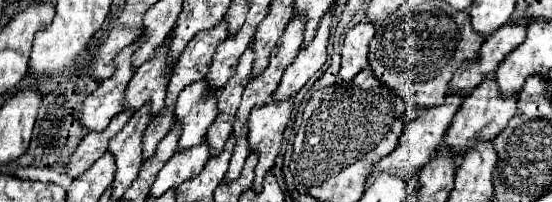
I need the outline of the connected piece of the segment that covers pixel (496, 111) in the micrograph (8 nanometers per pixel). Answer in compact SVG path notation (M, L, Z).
M490 75L486 81L482 81L482 85L478 85L478 89L474 89L474 93L470 93L470 97L464 97L464 103L452 121L444 143L458 155L462 155L470 145L474 145L474 141L496 137L508 125L510 117L514 117L516 97L518 93L514 93L514 97L502 97L502 93L498 93L498 83L494 81L494 75Z

